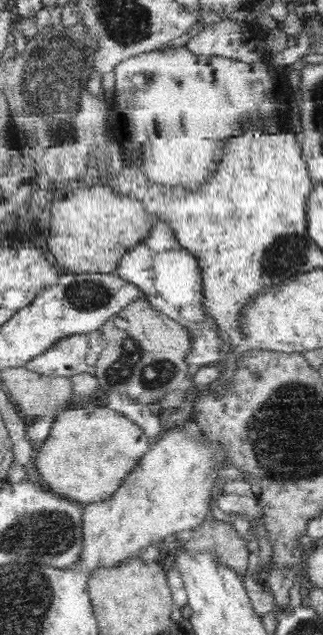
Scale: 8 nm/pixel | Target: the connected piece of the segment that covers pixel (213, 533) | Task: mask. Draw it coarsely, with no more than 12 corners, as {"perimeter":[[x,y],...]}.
{"perimeter":[[209,517],[189,531],[188,553],[209,549],[240,577],[248,573],[246,537]]}

